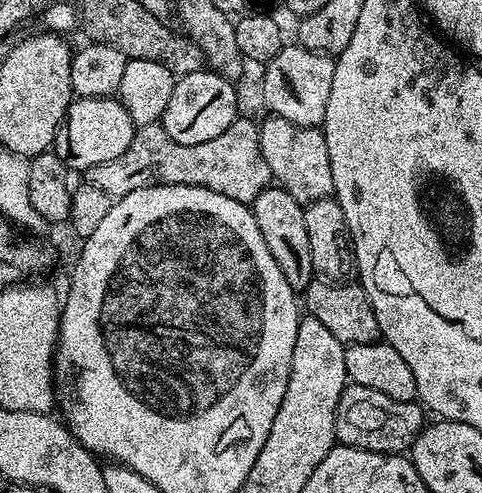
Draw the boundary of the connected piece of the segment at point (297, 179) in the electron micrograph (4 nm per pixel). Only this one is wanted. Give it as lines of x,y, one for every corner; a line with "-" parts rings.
266,116
258,128
258,143
264,152
271,179
296,201
309,204
334,194
328,144
321,129
297,126
277,116

